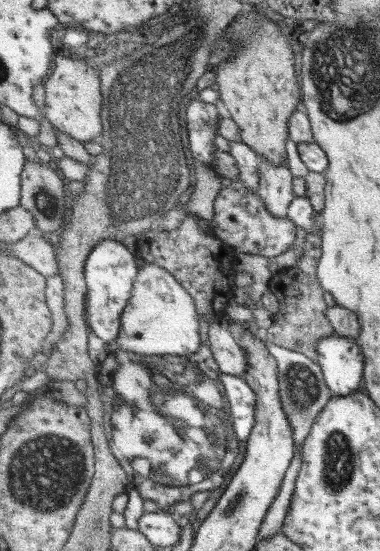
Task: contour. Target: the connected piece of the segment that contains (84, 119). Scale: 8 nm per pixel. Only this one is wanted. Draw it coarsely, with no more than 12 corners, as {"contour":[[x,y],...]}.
{"contour":[[58,55],[43,112],[81,142],[105,130],[100,77]]}

